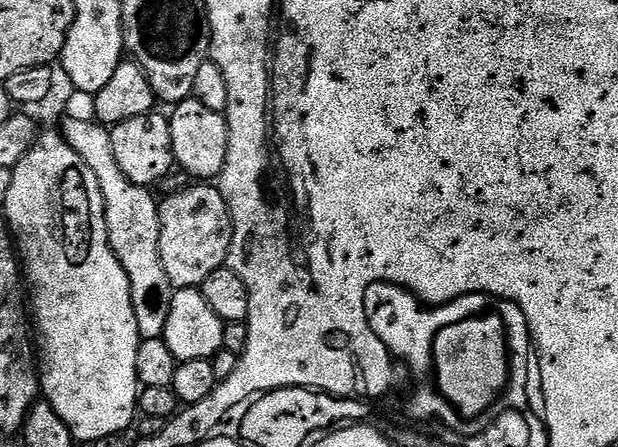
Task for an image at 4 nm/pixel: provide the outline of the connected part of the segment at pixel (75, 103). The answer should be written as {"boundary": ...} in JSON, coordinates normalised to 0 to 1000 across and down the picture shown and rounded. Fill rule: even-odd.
{"boundary":[[[118,201],[104,230],[104,248],[113,264],[100,282],[104,313],[146,369],[146,387],[159,396],[159,414],[168,443],[168,483],[175,515],[175,546],[191,575],[210,633],[217,709],[223,718],[228,761],[261,756],[269,736],[269,709],[275,700],[280,640],[262,602],[256,530],[259,528],[259,468],[256,445],[238,416],[214,412],[186,360],[176,286],[155,273],[155,217],[138,204]]]}

